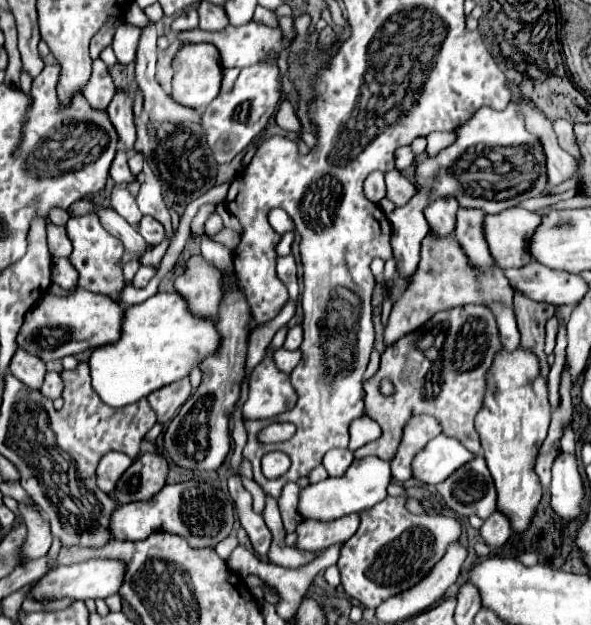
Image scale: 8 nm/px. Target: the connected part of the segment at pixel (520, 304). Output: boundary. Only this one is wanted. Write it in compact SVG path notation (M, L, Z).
M514 291L514 313L518 321L518 329L522 335L522 347L534 351L540 359L542 365L542 375L548 377L548 363L546 363L546 353L544 353L544 325L550 317L554 317L556 307L550 303L534 301L522 295L522 291Z

